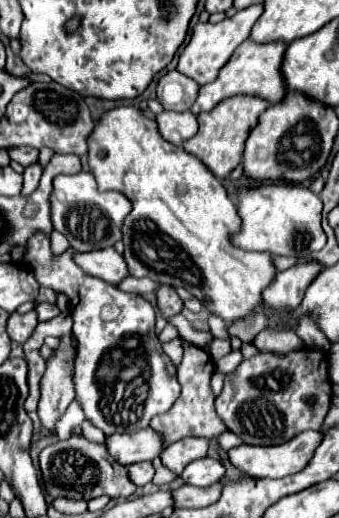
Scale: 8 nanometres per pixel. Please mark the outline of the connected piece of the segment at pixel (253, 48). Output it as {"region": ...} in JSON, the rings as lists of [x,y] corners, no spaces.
{"region":[[[247,39],[237,47],[233,57],[227,61],[227,65],[219,71],[219,77],[199,89],[197,101],[191,105],[191,113],[199,115],[205,111],[211,111],[219,101],[233,97],[233,95],[257,95],[267,99],[271,105],[283,99],[285,95],[285,83],[281,75],[283,55],[285,55],[287,43],[253,43],[253,39]]]}

